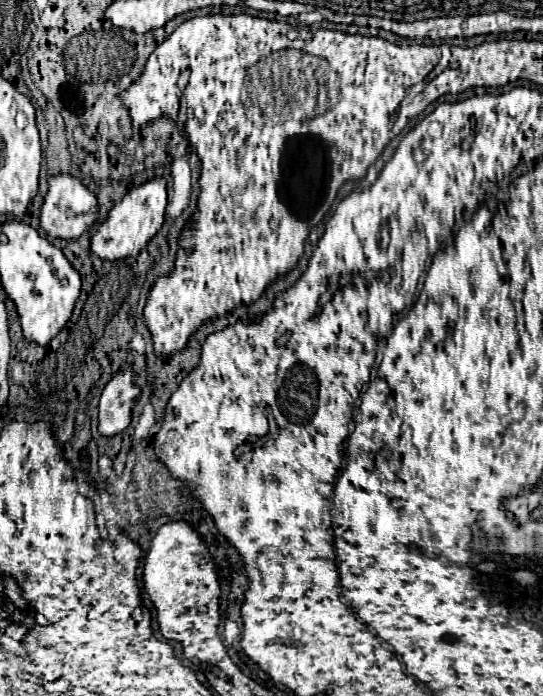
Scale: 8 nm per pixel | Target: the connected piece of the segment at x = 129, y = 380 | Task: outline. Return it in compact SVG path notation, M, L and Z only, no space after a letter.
M124 364L112 380L106 384L100 396L100 424L98 432L102 436L114 436L128 428L132 420L132 408L140 396L140 388L134 382L134 368L132 364Z

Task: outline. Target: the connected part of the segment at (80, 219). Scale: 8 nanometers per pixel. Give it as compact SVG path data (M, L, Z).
M60 174L60 176L50 180L50 190L48 190L48 196L42 204L40 224L52 238L76 240L96 220L98 220L98 200L96 200L94 192L90 192L78 178L74 178L70 174Z

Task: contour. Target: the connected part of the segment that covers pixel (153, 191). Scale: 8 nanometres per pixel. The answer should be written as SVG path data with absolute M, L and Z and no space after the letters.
M152 178L144 182L142 186L130 190L122 202L118 202L104 224L98 226L98 232L92 236L92 250L102 260L120 260L126 256L138 256L140 250L156 236L156 232L164 224L166 216L166 204L168 204L168 192L166 192L166 180L164 178Z

